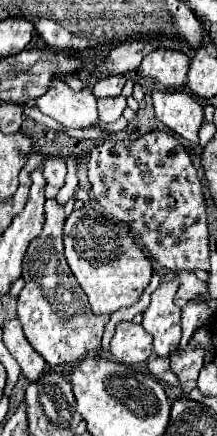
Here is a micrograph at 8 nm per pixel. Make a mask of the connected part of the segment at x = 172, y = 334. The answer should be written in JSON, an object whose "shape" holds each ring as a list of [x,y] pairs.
{"shape":[[[175,280],[163,282],[151,294],[151,304],[143,312],[141,326],[153,336],[153,350],[159,358],[169,358],[177,350],[181,338],[181,310],[173,304],[173,296]]]}

